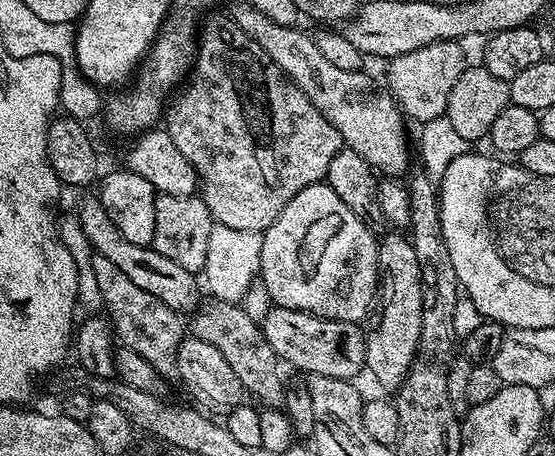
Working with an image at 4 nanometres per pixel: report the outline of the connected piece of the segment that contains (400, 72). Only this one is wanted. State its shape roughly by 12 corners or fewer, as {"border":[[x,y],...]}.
{"border":[[458,40],[389,59],[385,85],[407,119],[445,115],[468,65]]}

